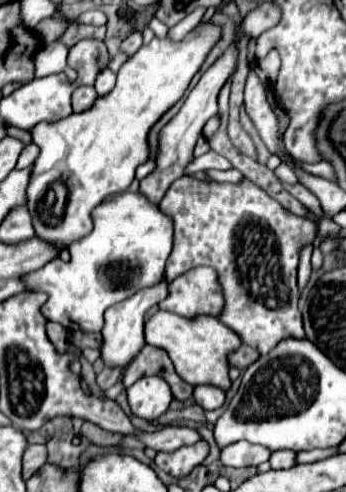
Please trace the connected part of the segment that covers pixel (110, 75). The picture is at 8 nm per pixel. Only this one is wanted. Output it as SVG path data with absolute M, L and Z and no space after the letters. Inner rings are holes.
M106 67L106 69L98 75L94 87L96 87L96 93L98 93L100 97L104 97L106 93L110 93L110 91L114 89L114 85L116 85L116 73Z

